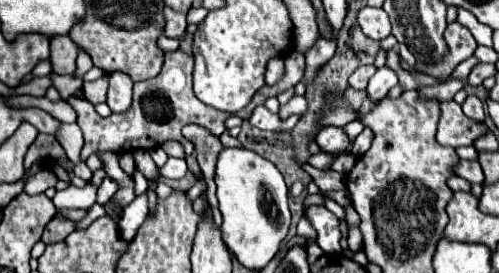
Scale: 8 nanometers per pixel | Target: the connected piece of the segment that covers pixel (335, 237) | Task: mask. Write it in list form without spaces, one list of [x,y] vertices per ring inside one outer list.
[[[307,206],[303,210],[303,216],[311,222],[311,226],[317,230],[317,244],[327,254],[339,254],[341,246],[341,232],[339,232],[339,218],[331,214],[325,206]]]

